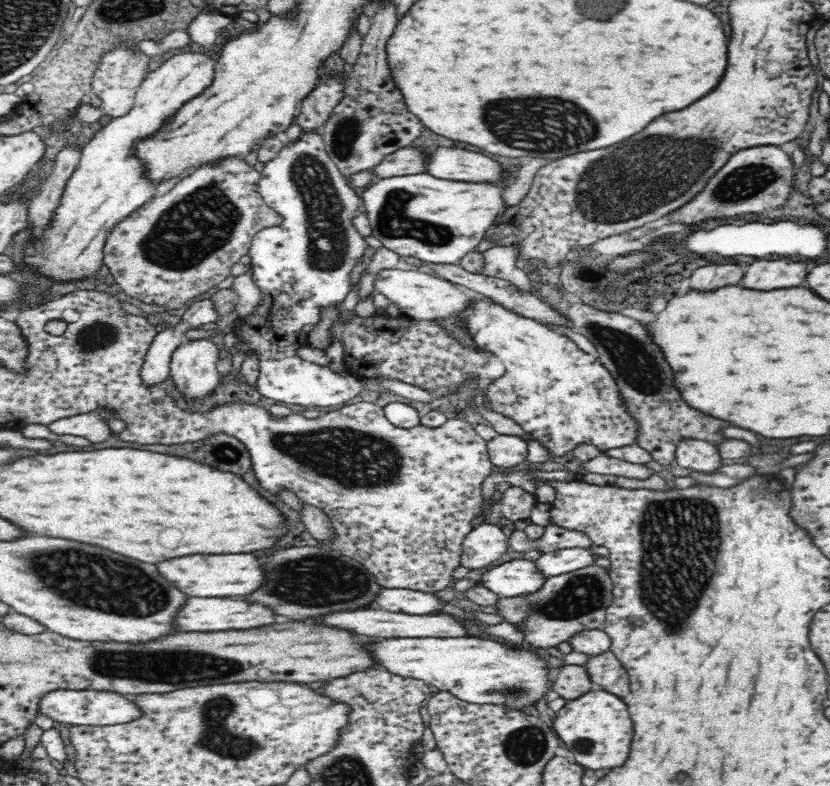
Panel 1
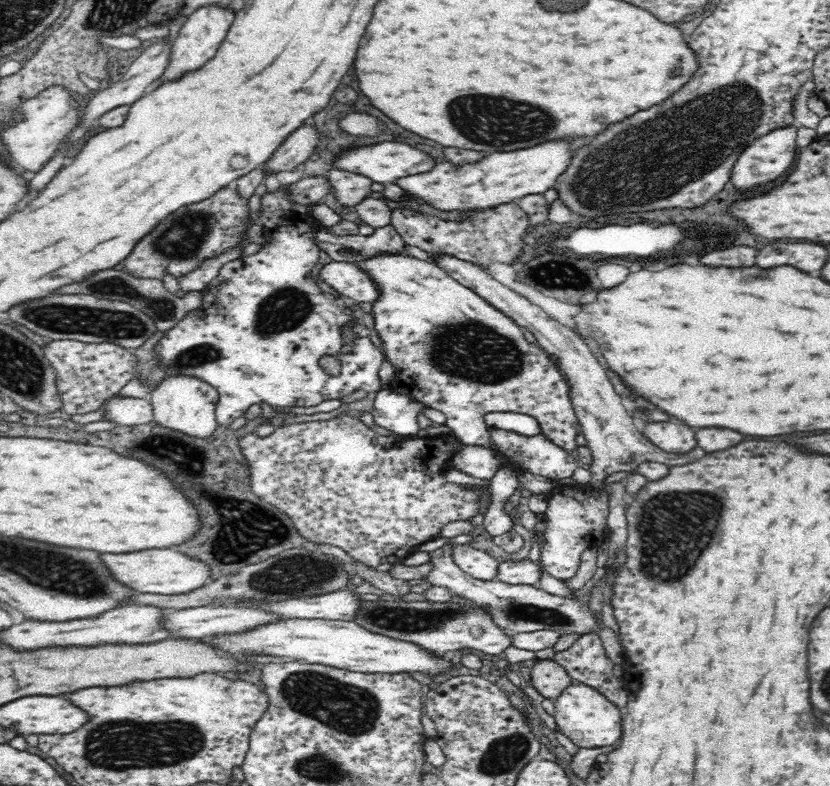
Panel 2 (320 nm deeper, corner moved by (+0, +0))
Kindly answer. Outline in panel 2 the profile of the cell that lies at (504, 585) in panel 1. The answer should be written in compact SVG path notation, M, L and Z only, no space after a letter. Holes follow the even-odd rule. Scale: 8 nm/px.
M451 544L453 546L452 560L464 572L480 580L495 580L498 561L488 556L482 550L472 548L470 544Z

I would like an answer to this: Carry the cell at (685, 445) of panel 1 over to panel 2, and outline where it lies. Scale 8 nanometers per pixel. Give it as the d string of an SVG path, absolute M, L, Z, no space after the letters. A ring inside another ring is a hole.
M648 422L642 429L642 434L648 441L672 454L684 454L697 446L695 432L686 424L678 422Z

